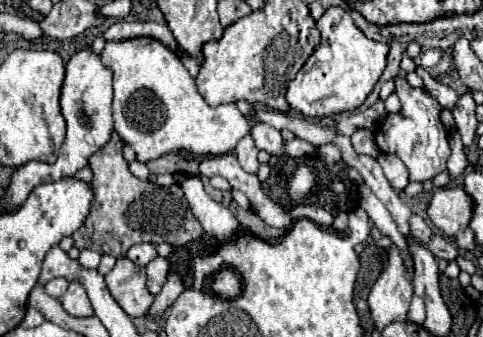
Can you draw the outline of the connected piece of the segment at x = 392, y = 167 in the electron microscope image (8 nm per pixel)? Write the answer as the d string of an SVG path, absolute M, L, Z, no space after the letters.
M381 154L379 156L379 164L389 180L389 184L395 190L403 190L409 184L409 174L405 172L405 164L401 164L401 160L397 160L397 156L393 154Z

